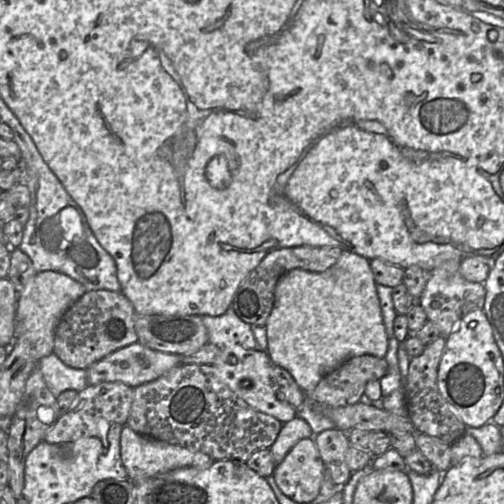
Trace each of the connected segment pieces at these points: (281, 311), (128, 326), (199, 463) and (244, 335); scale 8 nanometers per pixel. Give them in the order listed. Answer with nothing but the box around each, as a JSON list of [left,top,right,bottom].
[[265,249,389,393],[55,290,138,369],[120,425,214,482],[199,306,258,349]]

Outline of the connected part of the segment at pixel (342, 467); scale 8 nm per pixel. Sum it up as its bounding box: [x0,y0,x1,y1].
[314,429,354,486]

